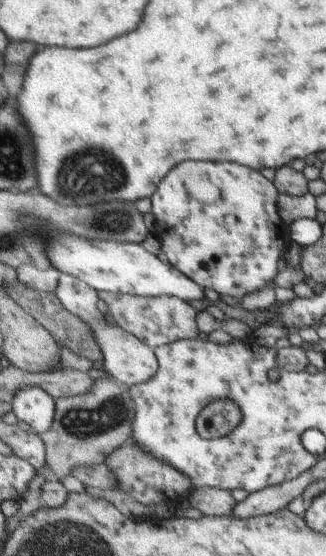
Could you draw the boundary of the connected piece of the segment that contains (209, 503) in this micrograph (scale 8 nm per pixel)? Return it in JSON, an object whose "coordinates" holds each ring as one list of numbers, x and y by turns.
{"coordinates":[[205,487,192,494,193,508,206,516,231,516,235,507,231,492,215,487]]}

